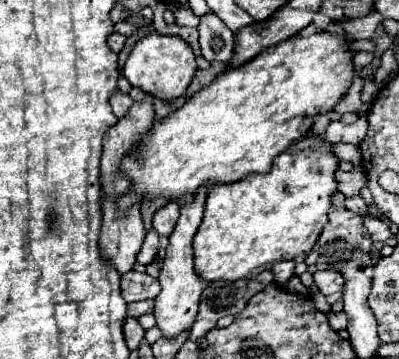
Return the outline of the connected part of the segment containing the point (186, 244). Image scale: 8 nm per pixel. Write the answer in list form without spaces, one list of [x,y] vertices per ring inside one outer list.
[[[201,186],[201,190],[197,190],[195,200],[191,204],[181,206],[181,216],[177,220],[175,230],[169,236],[169,246],[167,246],[167,256],[163,260],[163,268],[159,274],[159,282],[161,282],[161,292],[155,298],[155,320],[157,320],[157,328],[163,332],[163,338],[175,338],[181,332],[187,332],[195,318],[197,318],[197,308],[199,308],[199,296],[203,290],[203,280],[197,276],[195,270],[195,258],[193,258],[193,236],[201,224],[203,218],[203,208],[205,208],[205,198],[207,198],[207,188]]]

